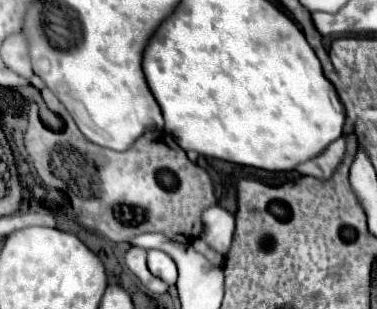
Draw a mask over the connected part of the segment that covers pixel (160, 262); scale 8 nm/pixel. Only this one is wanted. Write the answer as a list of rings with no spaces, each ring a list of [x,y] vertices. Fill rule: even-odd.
[[[147,250],[147,266],[151,268],[151,272],[155,272],[155,276],[159,276],[169,286],[175,284],[177,266],[175,266],[173,258],[169,254],[165,254],[163,250]]]

